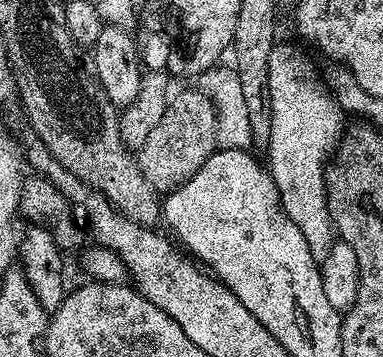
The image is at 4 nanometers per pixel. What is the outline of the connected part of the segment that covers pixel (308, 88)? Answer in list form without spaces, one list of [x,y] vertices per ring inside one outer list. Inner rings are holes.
[[[277,43],[269,51],[267,98],[271,108],[271,134],[265,147],[265,161],[279,192],[279,204],[289,219],[297,223],[301,235],[305,235],[312,255],[316,259],[326,258],[331,252],[333,222],[327,209],[325,166],[345,132],[344,110],[340,109],[321,73],[315,70],[314,63],[302,57],[293,46],[283,43]]]

